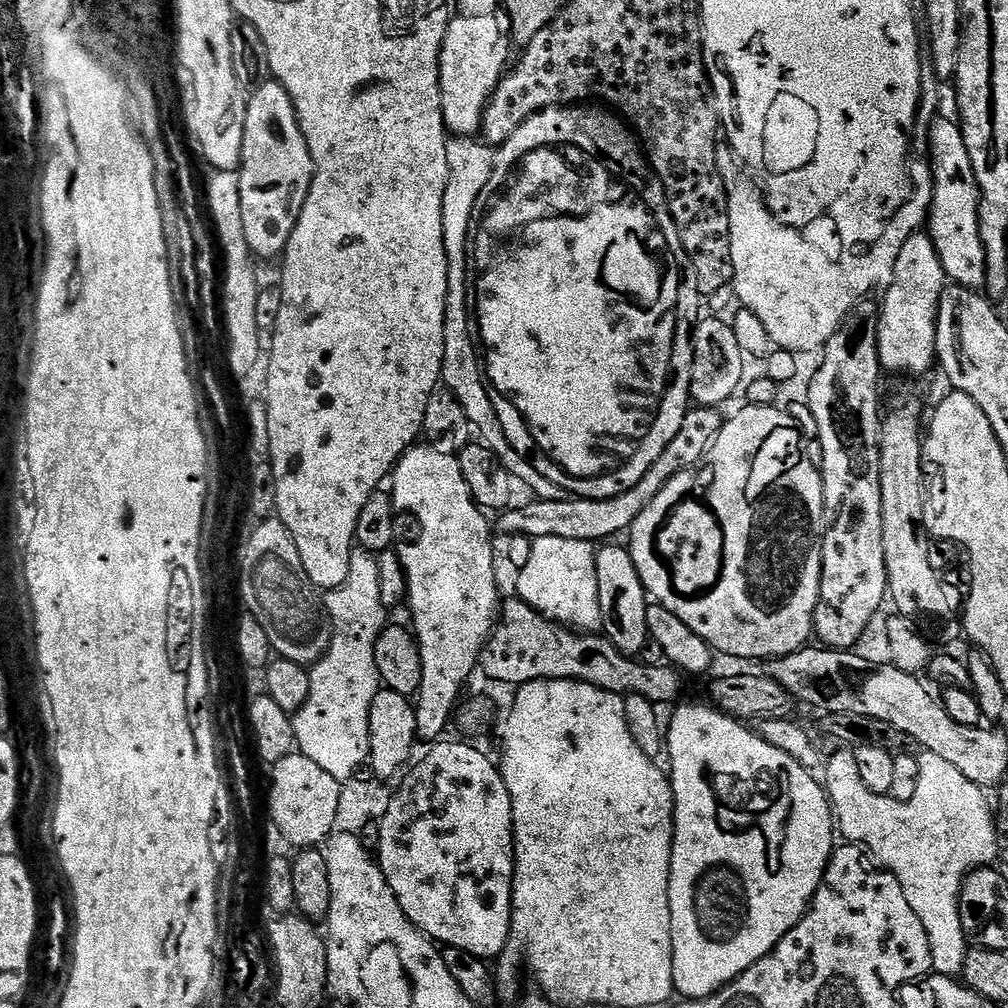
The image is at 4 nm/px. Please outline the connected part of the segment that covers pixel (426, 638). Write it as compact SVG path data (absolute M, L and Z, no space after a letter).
M413 446L404 453L403 458L397 462L395 469L390 477L390 495L392 497L392 504L395 506L397 513L404 514L409 512L414 519L420 523L420 533L417 534L416 540L412 540L409 544L401 543L398 548L401 564L405 570L405 578L408 580L408 594L406 599L406 608L412 611L411 627L414 629L416 641L420 643L420 657L422 658L422 682L420 683L420 690L418 699L415 701L414 707L416 709L416 734L421 741L436 742L441 739L440 736L444 732L444 727L448 724L448 719L457 711L456 699L460 696L460 691L464 688L464 683L472 676L472 671L477 671L480 662L480 653L484 650L484 645L488 642L488 637L492 634L492 629L495 628L497 619L502 607L502 593L499 586L495 582L495 556L497 549L492 548L492 534L494 535L493 525L488 525L488 520L485 513L482 511L479 504L472 498L472 491L466 482L466 478L462 474L462 466L459 459L450 453L443 453L431 446Z

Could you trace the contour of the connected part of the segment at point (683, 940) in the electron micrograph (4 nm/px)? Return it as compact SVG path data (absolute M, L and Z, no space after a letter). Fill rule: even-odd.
M684 704L671 713L671 723L666 731L666 756L672 759L670 779L672 793L676 803L676 830L672 833L672 861L670 862L670 918L672 919L672 969L674 978L672 987L681 992L684 1000L704 1000L713 996L721 988L737 980L750 966L754 966L763 956L768 956L776 949L778 942L792 929L808 911L814 894L828 869L828 863L834 851L834 817L832 801L821 781L816 780L811 771L790 758L778 746L770 746L761 738L759 731L752 732L747 723L735 716L728 716L715 706L704 704Z

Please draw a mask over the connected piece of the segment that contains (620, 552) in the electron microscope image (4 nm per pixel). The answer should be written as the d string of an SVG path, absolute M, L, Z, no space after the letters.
M616 542L605 543L596 554L596 573L603 635L607 636L619 652L633 658L639 657L644 643L649 643L650 640L646 622L646 610L650 597L644 591L644 583L638 574L636 564L632 561L631 551L627 547L619 548Z

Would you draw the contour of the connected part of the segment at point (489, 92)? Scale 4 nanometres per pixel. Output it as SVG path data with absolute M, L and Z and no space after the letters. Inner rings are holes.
M500 6L476 8L465 16L451 17L444 36L444 48L440 51L442 114L449 133L460 138L472 138L481 131L484 111L509 67L508 51L514 48L511 35L508 13Z

